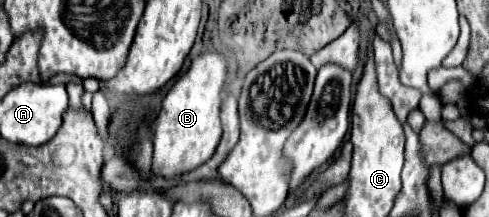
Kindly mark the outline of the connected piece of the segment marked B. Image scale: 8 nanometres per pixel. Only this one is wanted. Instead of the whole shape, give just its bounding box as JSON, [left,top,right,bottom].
[153,51,227,179]

